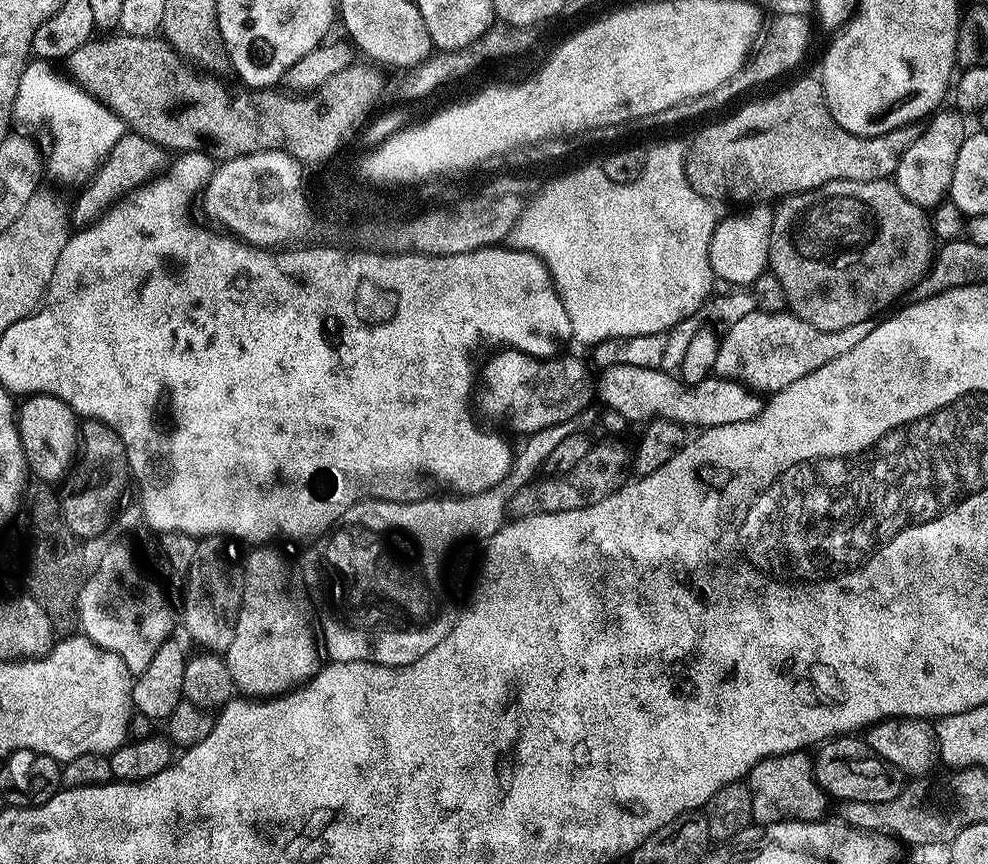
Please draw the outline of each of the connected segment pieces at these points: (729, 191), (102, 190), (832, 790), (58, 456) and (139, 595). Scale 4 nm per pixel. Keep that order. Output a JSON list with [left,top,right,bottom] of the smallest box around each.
[[686,79,921,203],[68,132,167,228],[813,734,906,802],[16,394,78,482],[76,580,178,677]]

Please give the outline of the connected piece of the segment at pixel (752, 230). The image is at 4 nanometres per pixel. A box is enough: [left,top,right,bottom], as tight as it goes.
[710,204,775,288]

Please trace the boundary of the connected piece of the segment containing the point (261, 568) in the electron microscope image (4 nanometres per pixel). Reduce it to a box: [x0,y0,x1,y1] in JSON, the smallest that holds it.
[226,546,318,698]

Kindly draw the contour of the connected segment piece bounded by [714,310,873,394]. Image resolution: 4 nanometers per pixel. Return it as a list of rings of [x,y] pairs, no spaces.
[[[759,310],[737,317],[724,340],[719,343],[720,353],[714,369],[717,377],[727,377],[739,381],[761,394],[777,394],[786,386],[798,382],[798,378],[806,378],[806,374],[814,374],[814,370],[822,370],[826,362],[834,362],[834,358],[842,358],[842,354],[850,354],[866,334],[870,334],[873,321],[858,322],[855,326],[846,326],[846,330],[818,330],[818,326],[810,326],[810,322],[802,322],[802,318],[785,310],[778,313],[764,313]]]

